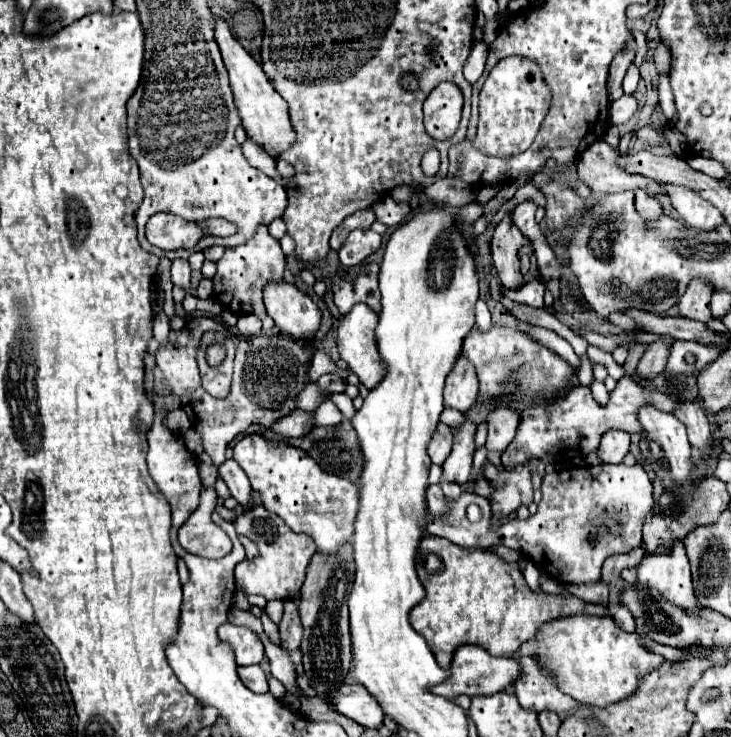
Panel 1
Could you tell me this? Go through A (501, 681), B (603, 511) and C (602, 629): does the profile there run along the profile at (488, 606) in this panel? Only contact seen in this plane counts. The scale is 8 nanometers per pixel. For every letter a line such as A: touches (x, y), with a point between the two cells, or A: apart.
A: touches (478, 646)
B: touches (458, 544)
C: touches (569, 616)

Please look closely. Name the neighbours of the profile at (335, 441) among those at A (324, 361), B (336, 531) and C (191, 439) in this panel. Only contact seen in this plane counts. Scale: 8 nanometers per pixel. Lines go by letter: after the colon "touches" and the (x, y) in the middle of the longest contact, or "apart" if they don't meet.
A: apart
B: touches (322, 468)
C: apart

